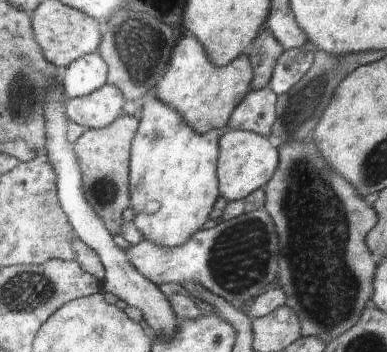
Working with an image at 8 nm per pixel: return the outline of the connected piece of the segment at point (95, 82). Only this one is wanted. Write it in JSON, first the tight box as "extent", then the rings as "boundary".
{"extent":[62,53,108,99],"boundary":[[[100,53],[80,56],[62,70],[62,92],[68,99],[91,94],[103,86],[107,73],[108,64]]]}

